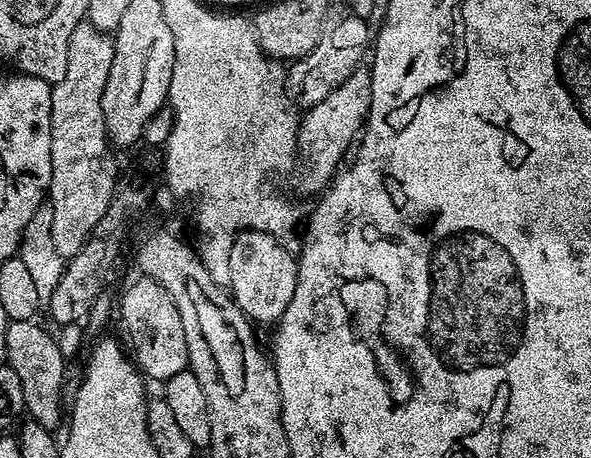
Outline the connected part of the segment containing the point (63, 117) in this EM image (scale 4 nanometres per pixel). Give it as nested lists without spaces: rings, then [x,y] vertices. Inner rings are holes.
[[[88,21],[75,25],[67,49],[67,73],[63,81],[52,84],[51,93],[51,181],[47,192],[47,202],[52,210],[51,238],[55,249],[65,261],[70,259],[89,239],[90,233],[99,225],[99,217],[107,213],[107,205],[113,196],[113,187],[117,184],[119,170],[113,160],[114,148],[109,142],[103,117],[103,89],[111,73],[111,61],[115,57],[113,35],[95,29]]]

